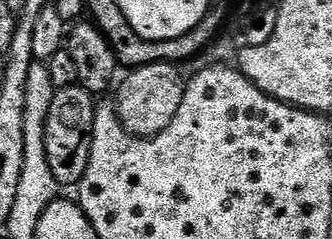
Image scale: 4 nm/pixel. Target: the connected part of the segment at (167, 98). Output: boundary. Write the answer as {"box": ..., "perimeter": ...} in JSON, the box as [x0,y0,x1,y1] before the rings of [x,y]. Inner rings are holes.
{"box":[116,62,187,138],"perimeter":[[[157,62],[156,64],[148,64],[147,66],[139,66],[131,69],[126,79],[121,79],[118,90],[118,102],[116,101],[116,109],[118,111],[118,119],[122,121],[125,130],[133,134],[135,138],[154,138],[160,132],[164,132],[164,128],[168,128],[168,124],[172,124],[172,120],[176,120],[176,116],[180,112],[180,104],[184,104],[184,92],[186,91],[187,79],[182,78],[182,74],[177,65],[173,62]]]}

